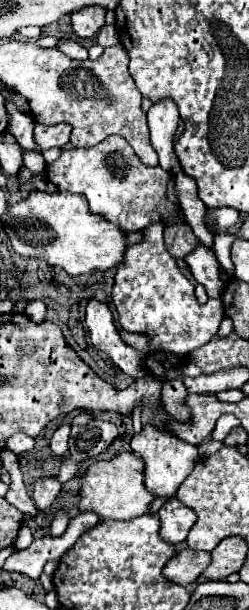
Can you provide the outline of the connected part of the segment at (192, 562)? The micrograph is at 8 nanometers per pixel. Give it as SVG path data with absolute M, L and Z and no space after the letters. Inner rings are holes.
M184 549L166 563L162 575L178 585L190 585L200 577L200 573L204 571L204 567L208 567L208 563L210 563L210 553Z

